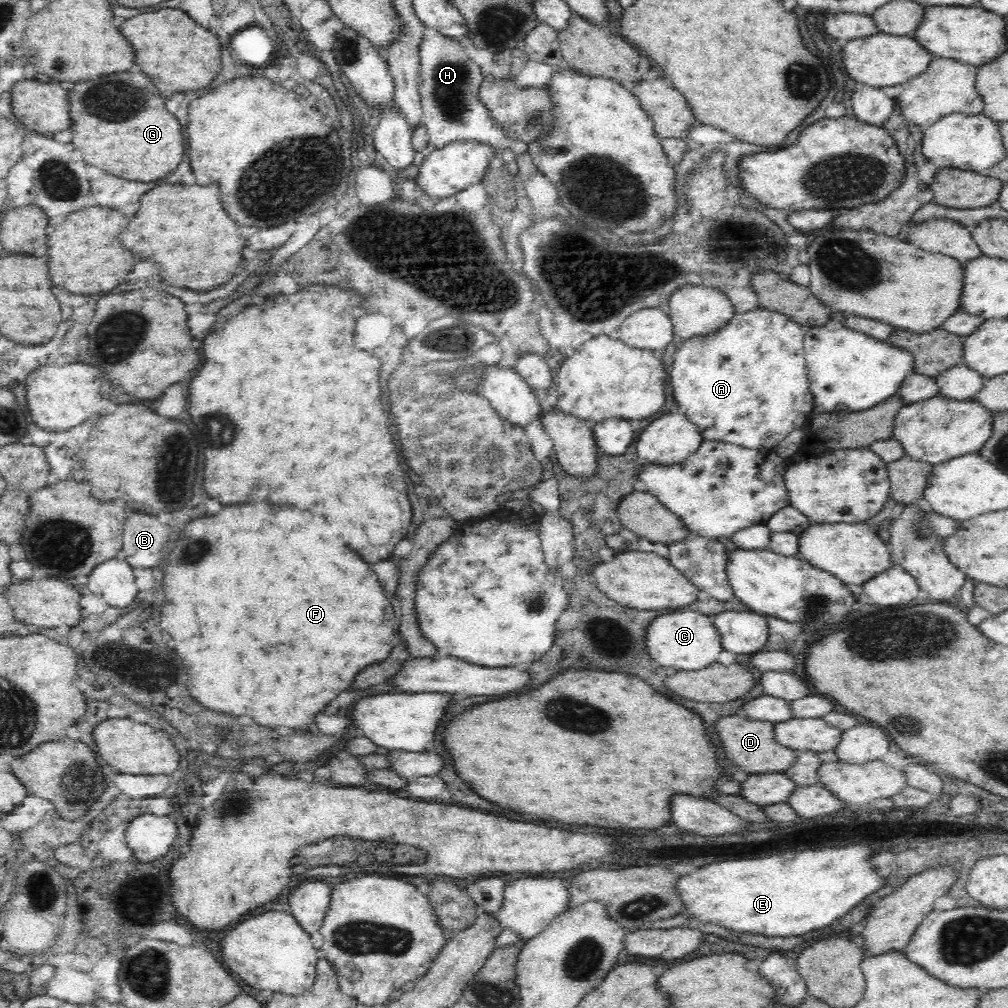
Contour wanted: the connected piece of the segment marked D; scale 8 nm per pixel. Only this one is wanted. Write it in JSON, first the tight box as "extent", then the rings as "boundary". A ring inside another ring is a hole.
{"extent":[716,715,799,773],"boundary":[[[738,715],[723,716],[716,726],[716,734],[723,744],[723,751],[734,768],[754,773],[783,773],[796,762],[799,750],[788,748],[775,739],[775,723],[753,718],[740,718]]]}

